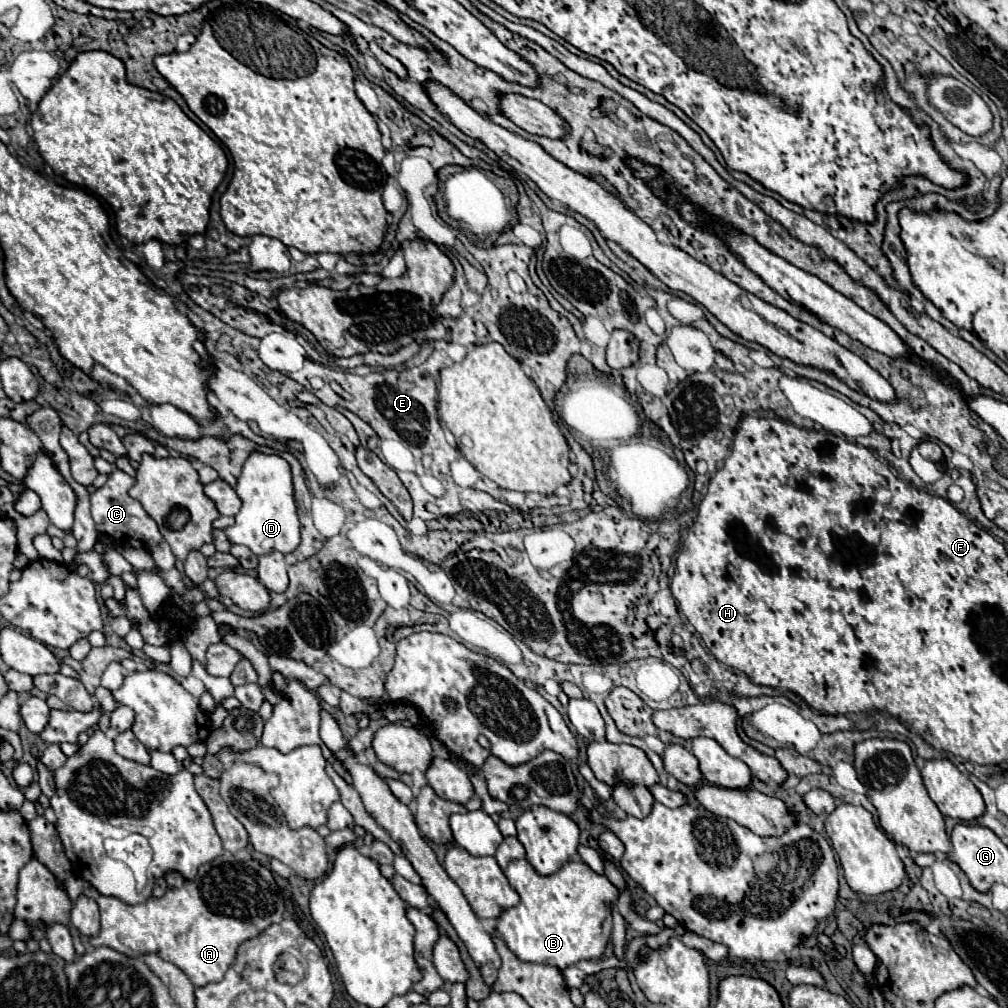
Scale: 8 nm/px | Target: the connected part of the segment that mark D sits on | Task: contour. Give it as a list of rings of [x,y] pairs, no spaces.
[[[251,453],[243,465],[243,473],[237,481],[235,493],[241,499],[241,511],[235,515],[235,525],[227,527],[225,533],[231,543],[249,547],[255,555],[269,555],[271,551],[291,553],[301,543],[299,517],[293,497],[291,469],[279,455]]]

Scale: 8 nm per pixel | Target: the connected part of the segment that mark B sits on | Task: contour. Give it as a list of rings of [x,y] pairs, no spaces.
[[[521,859],[511,861],[503,873],[521,901],[497,917],[495,931],[521,961],[565,969],[581,959],[599,959],[605,953],[611,937],[611,909],[619,897],[607,877],[597,875],[583,861],[569,861],[557,873],[541,877]]]

